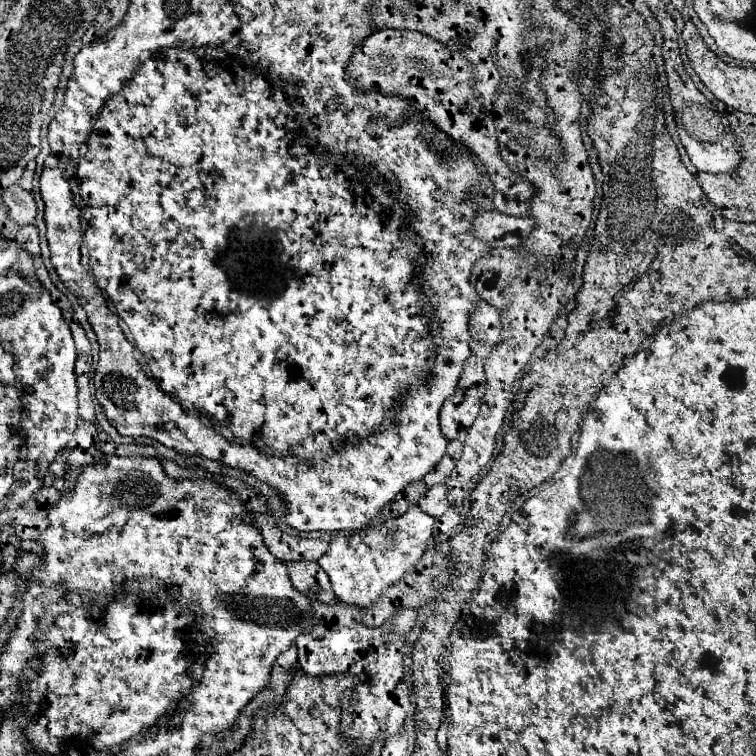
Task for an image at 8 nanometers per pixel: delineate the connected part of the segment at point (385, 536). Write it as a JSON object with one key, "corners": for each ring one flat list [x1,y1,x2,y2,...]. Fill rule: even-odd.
{"corners":[[412,505,402,517,388,519,382,525,356,531,352,535,338,535,330,541,328,553,322,555,318,565,326,571,332,583,332,591,344,603,368,607,388,587,400,583,426,551,426,543,432,537,434,517,422,513,418,505]]}

